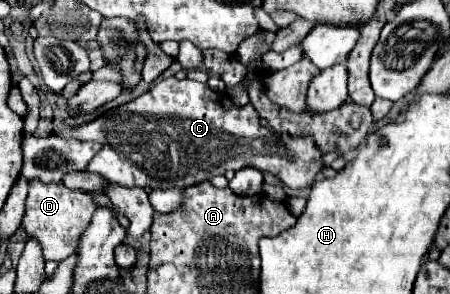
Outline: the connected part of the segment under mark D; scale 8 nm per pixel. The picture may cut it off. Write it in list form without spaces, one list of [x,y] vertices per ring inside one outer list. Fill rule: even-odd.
[[[31,180],[23,228],[31,238],[39,240],[45,260],[61,262],[77,250],[79,238],[89,226],[95,210],[97,204],[93,202],[93,194],[85,194],[81,190],[69,190],[63,184],[45,184],[41,180]]]

